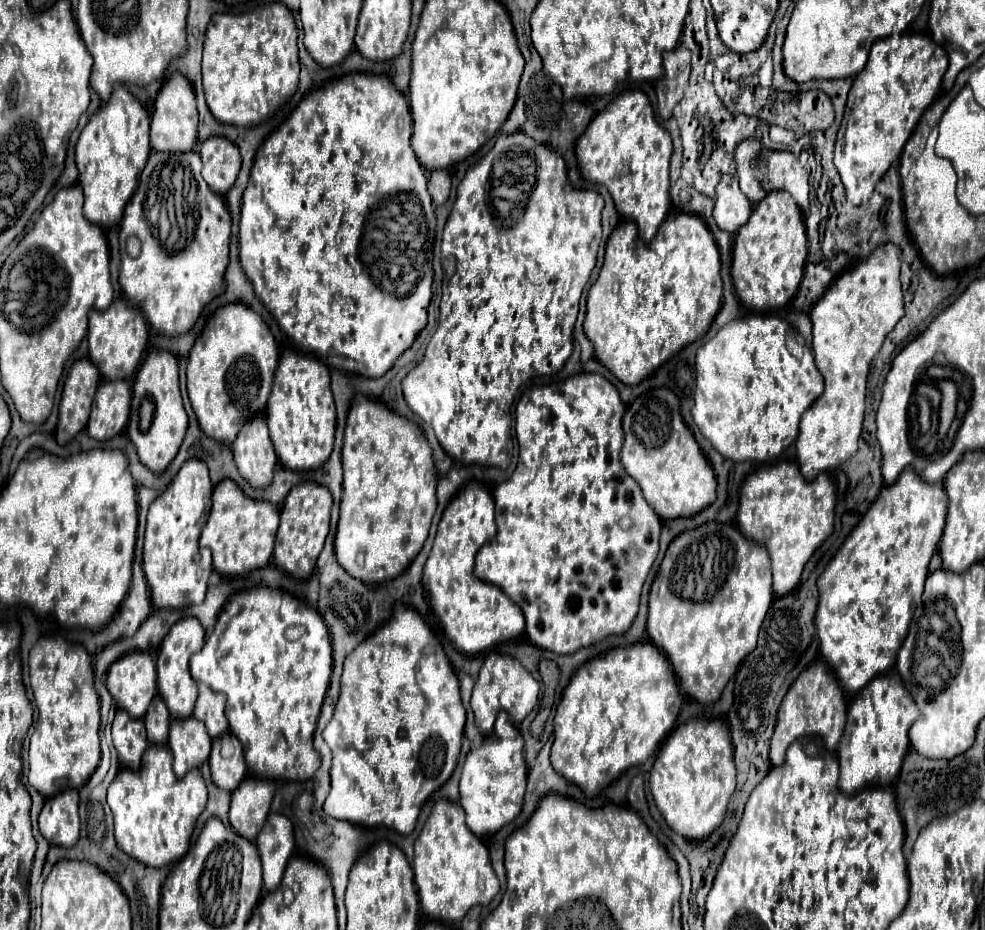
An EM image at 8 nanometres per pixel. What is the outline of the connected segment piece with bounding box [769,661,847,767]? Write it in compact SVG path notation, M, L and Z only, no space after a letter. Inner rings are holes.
M815 661L795 679L795 683L789 687L789 691L779 707L777 725L775 725L775 733L771 737L771 751L769 751L771 765L773 767L783 765L787 747L801 735L823 737L825 747L831 753L835 753L839 739L843 735L843 729L845 729L845 717L847 717L847 705L845 705L843 691L839 689L829 667L823 661Z

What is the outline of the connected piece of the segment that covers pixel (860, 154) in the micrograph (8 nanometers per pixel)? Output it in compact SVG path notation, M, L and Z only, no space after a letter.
M913 25L909 31L897 33L897 37L883 37L873 43L865 69L849 89L843 123L835 141L835 167L849 203L867 203L885 171L899 159L919 117L939 93L947 65L945 51L929 41L929 33L913 29Z

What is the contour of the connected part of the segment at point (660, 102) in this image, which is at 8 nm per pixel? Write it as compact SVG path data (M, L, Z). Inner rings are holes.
M679 45L675 51L667 53L663 59L665 77L655 83L657 93L657 107L663 119L673 117L673 107L681 101L687 81L689 81L689 67L691 67L691 53Z

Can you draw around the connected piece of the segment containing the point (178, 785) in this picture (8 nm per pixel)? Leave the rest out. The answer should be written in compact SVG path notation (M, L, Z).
M151 745L137 771L121 771L115 777L109 787L107 803L115 817L117 845L149 867L165 867L177 863L187 853L195 821L207 803L207 787L199 769L177 779L169 749Z

